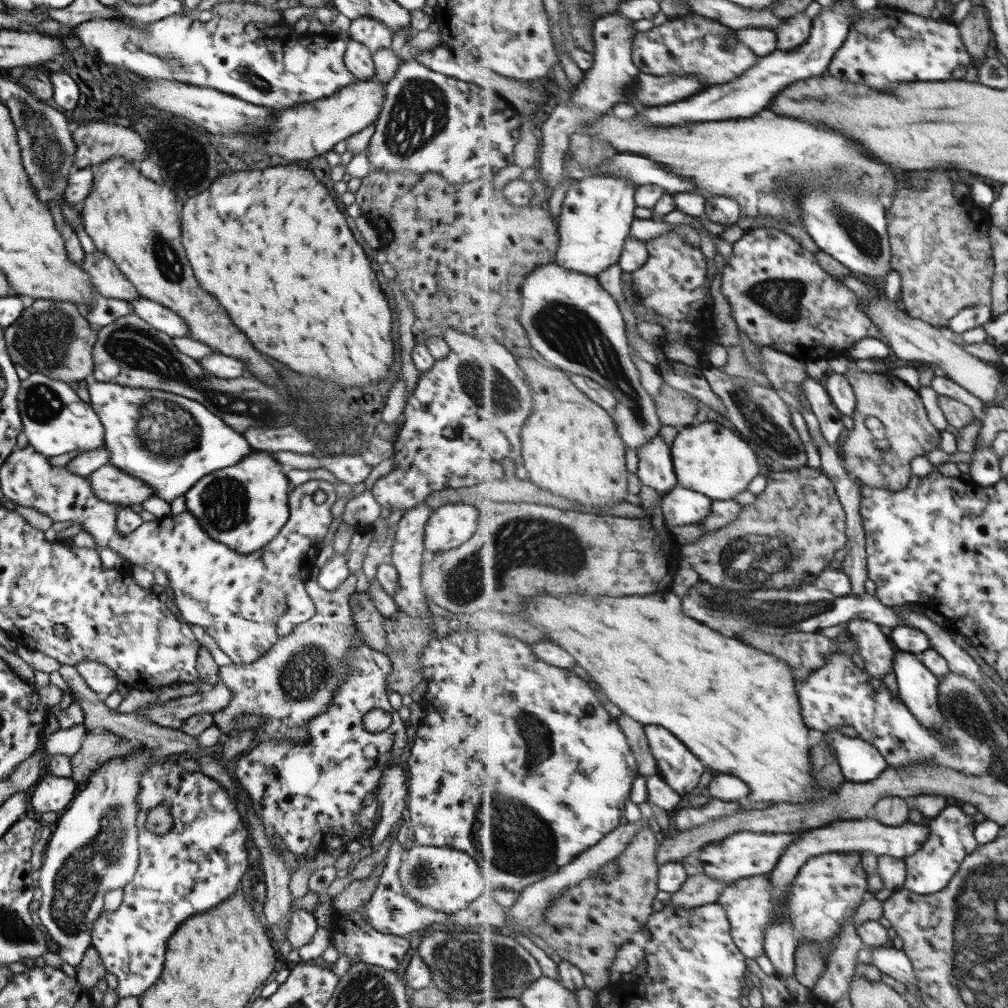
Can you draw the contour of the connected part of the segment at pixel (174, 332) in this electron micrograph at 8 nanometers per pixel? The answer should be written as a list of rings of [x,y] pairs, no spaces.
[[[143,298],[129,300],[128,305],[132,314],[144,320],[151,328],[163,332],[171,338],[188,337],[186,324],[173,310]]]

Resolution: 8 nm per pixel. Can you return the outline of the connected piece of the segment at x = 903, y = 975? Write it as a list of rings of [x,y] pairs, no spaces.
[[[883,945],[871,947],[871,951],[873,964],[885,974],[905,985],[914,984],[918,986],[918,976],[904,949],[898,950],[891,945]]]

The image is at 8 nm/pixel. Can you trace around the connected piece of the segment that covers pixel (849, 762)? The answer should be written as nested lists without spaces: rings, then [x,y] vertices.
[[[833,730],[823,733],[817,743],[827,743],[834,750],[847,782],[872,782],[889,768],[882,752],[861,737],[849,737]]]

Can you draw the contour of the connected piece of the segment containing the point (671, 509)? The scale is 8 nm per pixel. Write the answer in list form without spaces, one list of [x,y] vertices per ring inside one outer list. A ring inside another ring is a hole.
[[[679,484],[661,498],[665,524],[669,526],[697,525],[709,516],[713,499]]]

